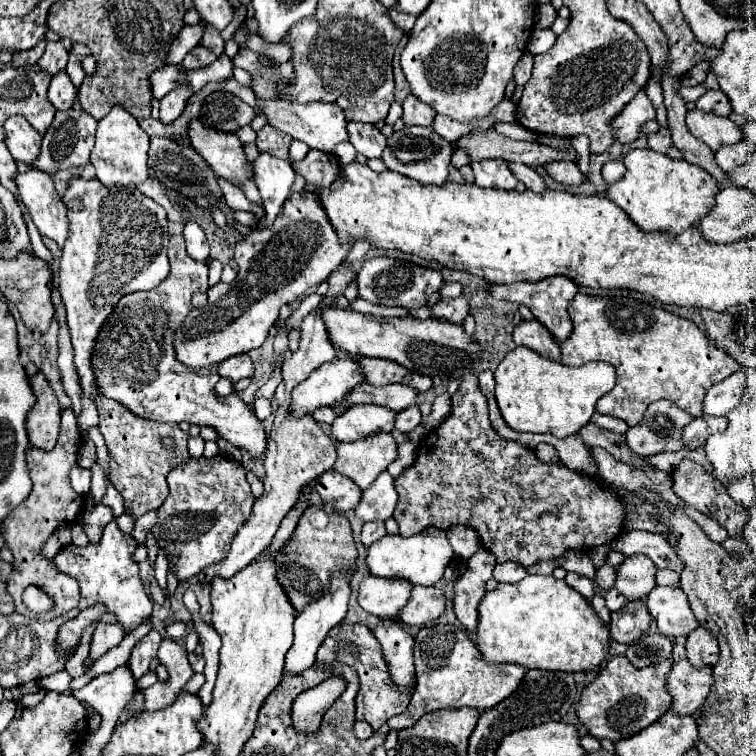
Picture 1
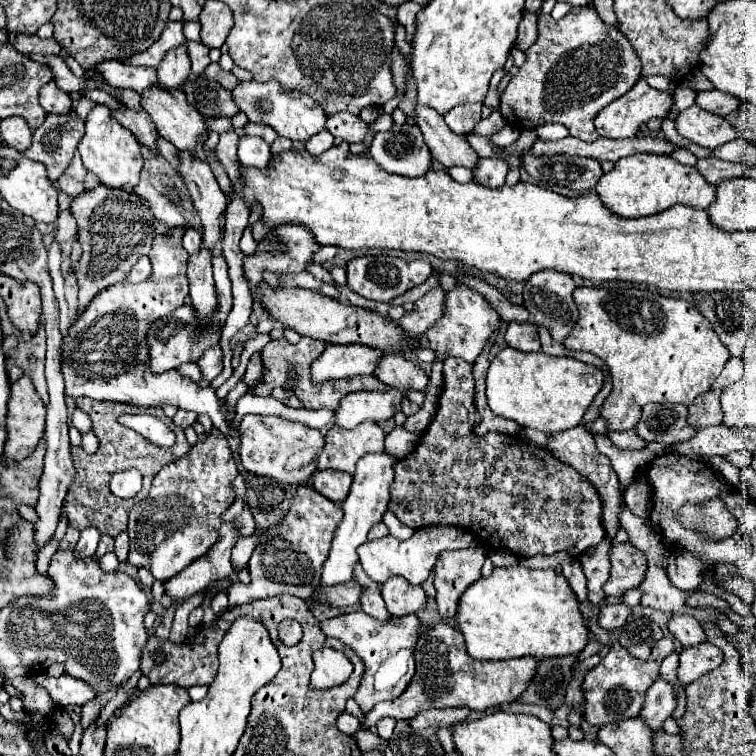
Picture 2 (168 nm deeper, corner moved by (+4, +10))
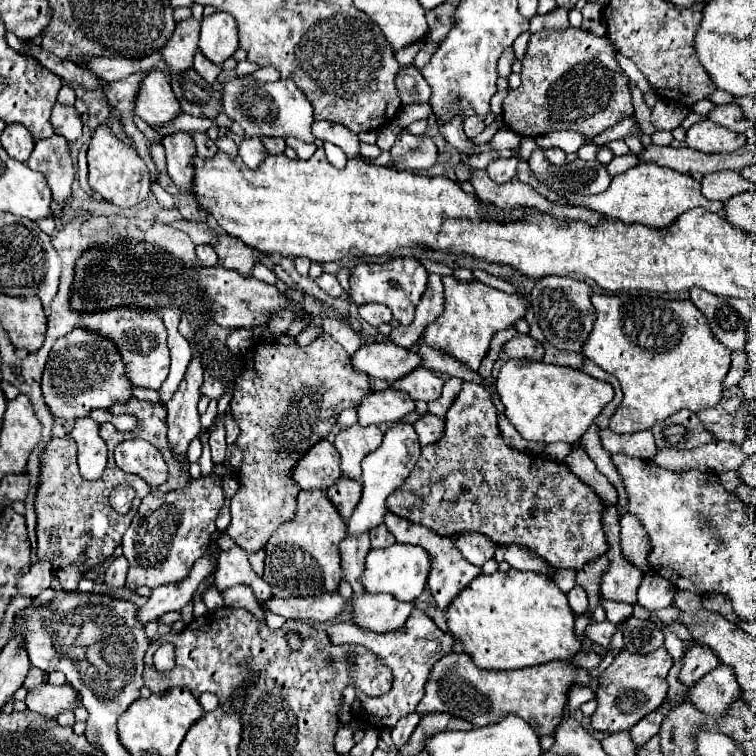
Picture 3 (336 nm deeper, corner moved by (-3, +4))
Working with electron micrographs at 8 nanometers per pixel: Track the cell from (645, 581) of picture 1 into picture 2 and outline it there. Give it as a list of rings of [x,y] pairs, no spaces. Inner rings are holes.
[[[619,544],[611,548],[611,576],[603,590],[609,596],[621,596],[629,588],[637,588],[647,570],[647,560],[641,550],[631,544]]]

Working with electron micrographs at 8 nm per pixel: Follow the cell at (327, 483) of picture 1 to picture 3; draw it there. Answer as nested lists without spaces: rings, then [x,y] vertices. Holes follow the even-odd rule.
[[[342,476],[332,488],[326,490],[330,502],[336,506],[336,510],[340,512],[340,516],[344,518],[344,522],[350,520],[356,504],[360,502],[362,496],[362,484],[358,480],[350,480],[346,476]]]

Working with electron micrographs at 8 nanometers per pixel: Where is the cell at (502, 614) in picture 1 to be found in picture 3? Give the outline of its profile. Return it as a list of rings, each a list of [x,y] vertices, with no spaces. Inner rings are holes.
[[[510,568],[508,572],[494,572],[490,576],[480,574],[456,600],[452,600],[452,606],[448,606],[446,622],[448,632],[462,640],[464,652],[472,656],[474,664],[478,664],[484,670],[518,670],[526,666],[536,666],[552,660],[568,660],[572,658],[580,642],[574,636],[574,620],[576,616],[568,608],[566,594],[544,574],[536,572],[524,572]]]

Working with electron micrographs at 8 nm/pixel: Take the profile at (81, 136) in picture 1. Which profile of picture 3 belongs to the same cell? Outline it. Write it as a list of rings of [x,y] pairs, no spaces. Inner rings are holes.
[[[54,134],[50,138],[36,140],[28,166],[44,174],[54,202],[64,202],[70,198],[76,172],[70,158],[70,146],[62,136]]]

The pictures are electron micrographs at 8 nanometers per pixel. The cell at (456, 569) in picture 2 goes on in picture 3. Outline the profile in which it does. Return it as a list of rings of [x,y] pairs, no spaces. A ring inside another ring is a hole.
[[[388,512],[388,516],[384,518],[384,524],[386,524],[386,528],[394,534],[396,542],[400,542],[400,544],[416,544],[416,546],[428,550],[428,558],[432,560],[432,570],[430,570],[430,576],[428,576],[428,588],[430,588],[430,594],[434,596],[434,600],[436,600],[436,604],[438,604],[438,608],[440,608],[442,612],[446,612],[446,608],[448,608],[448,604],[452,602],[452,598],[454,598],[464,586],[468,586],[468,582],[472,582],[472,580],[480,574],[480,568],[474,566],[474,564],[470,564],[470,562],[458,552],[458,548],[454,546],[452,538],[440,536],[440,534],[428,530],[426,526],[414,524],[414,522],[410,522],[410,520],[404,520],[404,518],[400,518],[400,516],[392,514],[392,512]]]

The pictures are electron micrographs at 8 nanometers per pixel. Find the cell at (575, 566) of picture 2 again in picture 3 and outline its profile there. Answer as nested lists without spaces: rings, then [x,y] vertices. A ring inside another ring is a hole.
[[[574,586],[566,596],[568,596],[568,604],[576,616],[580,616],[588,610],[588,598],[586,598],[586,592],[582,586]]]

